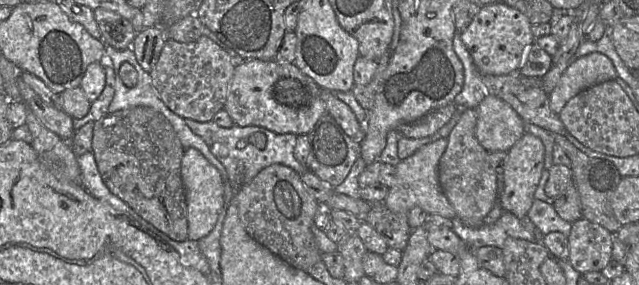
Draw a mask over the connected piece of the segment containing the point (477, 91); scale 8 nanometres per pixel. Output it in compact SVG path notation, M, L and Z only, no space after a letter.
M455 31L453 48L463 64L464 84L462 90L456 95L453 104L457 109L477 108L487 93L481 80L481 74L460 39L460 33Z

